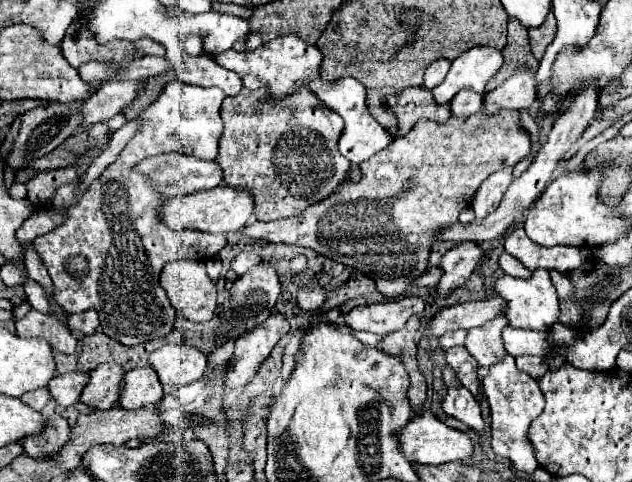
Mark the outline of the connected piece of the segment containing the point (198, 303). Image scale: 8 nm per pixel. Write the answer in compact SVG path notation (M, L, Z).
M181 259L181 261L167 263L161 273L161 287L165 289L171 305L175 307L175 311L179 315L183 315L195 323L211 321L211 317L215 313L215 305L217 305L215 303L217 289L215 289L215 283L209 279L209 275L205 271L205 263L201 259Z

